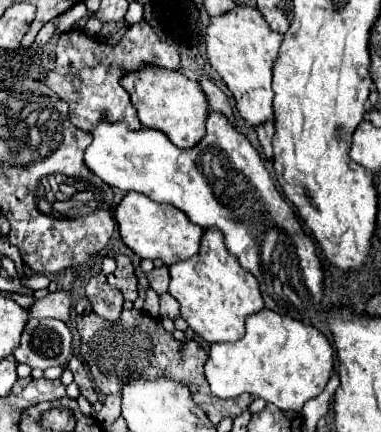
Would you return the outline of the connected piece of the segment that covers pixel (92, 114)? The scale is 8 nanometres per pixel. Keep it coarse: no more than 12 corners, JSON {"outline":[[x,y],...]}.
{"outline":[[141,20],[117,44],[65,32],[45,84],[69,120],[142,125],[121,86],[143,64],[181,70]]}

